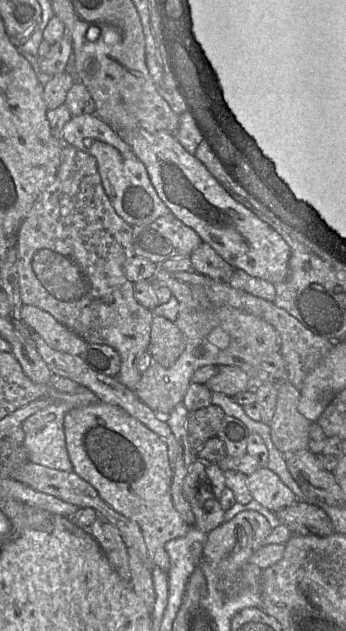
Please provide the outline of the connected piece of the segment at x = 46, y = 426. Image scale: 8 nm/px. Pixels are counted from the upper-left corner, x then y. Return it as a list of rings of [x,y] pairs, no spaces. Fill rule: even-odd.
[[[82,388],[78,392],[71,394],[67,400],[50,404],[29,416],[22,424],[24,432],[23,447],[26,452],[27,460],[52,469],[72,471],[73,465],[70,461],[66,448],[63,428],[64,416],[66,412],[73,408],[87,406],[99,401],[98,396],[94,392],[86,388]]]

